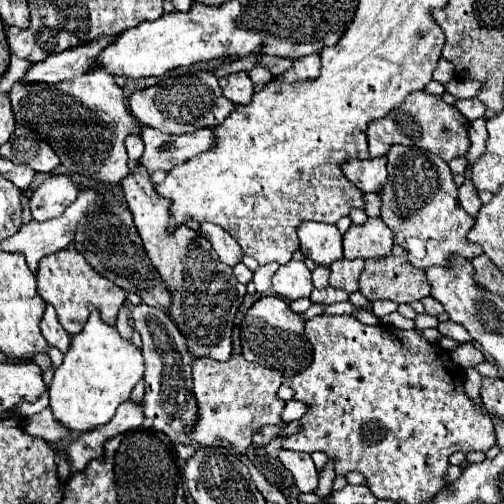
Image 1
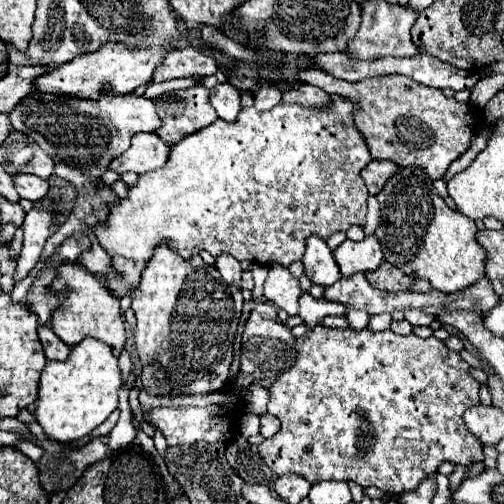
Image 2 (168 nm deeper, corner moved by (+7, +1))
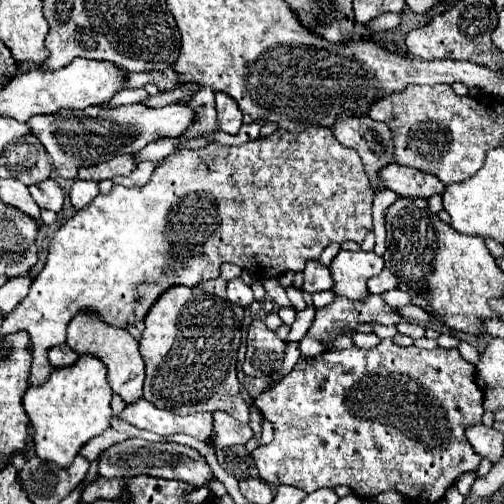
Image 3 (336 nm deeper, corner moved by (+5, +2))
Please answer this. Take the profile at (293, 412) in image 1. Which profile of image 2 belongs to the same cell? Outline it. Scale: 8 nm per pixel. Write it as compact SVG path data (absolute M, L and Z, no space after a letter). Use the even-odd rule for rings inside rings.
M264 413L260 417L260 435L264 439L268 439L268 437L276 435L278 431L280 431L280 419L274 417L274 415L270 415L270 413Z

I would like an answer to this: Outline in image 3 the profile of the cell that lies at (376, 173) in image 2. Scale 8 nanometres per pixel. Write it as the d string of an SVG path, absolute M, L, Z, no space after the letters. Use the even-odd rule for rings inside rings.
M388 164L386 168L382 168L382 172L378 174L382 176L382 182L386 184L388 190L394 190L400 196L432 196L432 194L442 194L444 192L444 184L430 174L422 174L414 168L408 166L398 166L398 164Z

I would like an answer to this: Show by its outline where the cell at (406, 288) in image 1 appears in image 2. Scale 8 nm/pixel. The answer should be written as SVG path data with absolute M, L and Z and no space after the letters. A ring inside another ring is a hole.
M382 261L380 267L372 273L366 273L368 275L368 281L372 285L376 285L378 289L384 289L384 291L406 291L410 285L412 285L412 277L400 273L400 269L396 269L394 265L388 265L388 261Z

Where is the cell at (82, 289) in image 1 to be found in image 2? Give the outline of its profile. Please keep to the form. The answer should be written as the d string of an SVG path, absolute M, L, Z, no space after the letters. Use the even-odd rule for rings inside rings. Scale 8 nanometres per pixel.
M60 265L58 277L54 281L54 289L58 293L64 293L64 305L56 309L52 317L52 329L54 333L68 345L74 347L86 337L94 337L102 343L106 343L116 357L120 357L124 345L126 345L126 333L124 333L124 321L120 315L120 301L112 297L112 293L106 293L104 285L92 273L88 273L80 265Z

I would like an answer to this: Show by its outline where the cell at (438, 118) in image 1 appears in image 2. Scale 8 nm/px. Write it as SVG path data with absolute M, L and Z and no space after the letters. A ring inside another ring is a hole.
M300 71L300 77L326 93L338 93L356 105L354 123L364 135L372 159L388 159L400 167L414 167L424 171L430 179L440 179L448 165L468 151L474 129L480 125L484 113L470 103L458 103L444 97L442 89L426 87L406 75L386 75L380 79L364 79L350 83L336 79L324 71Z

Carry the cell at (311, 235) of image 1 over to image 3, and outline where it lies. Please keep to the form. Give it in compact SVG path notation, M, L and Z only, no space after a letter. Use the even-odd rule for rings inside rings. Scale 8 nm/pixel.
M308 260L306 268L304 268L302 290L314 294L314 292L332 290L332 288L334 288L334 280L330 276L330 268L322 266L318 260Z

